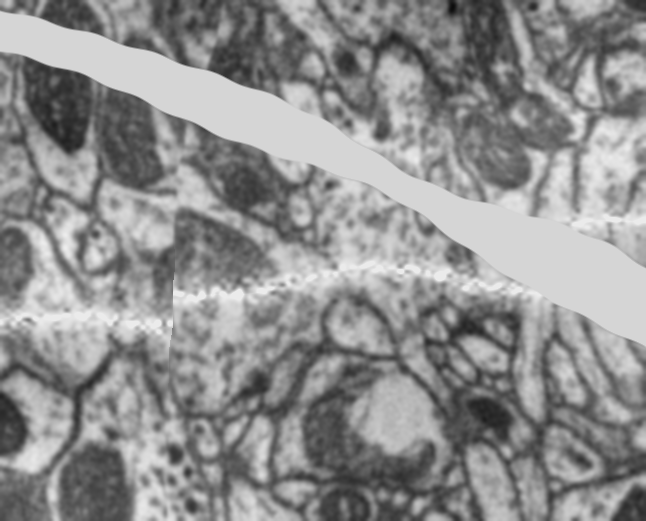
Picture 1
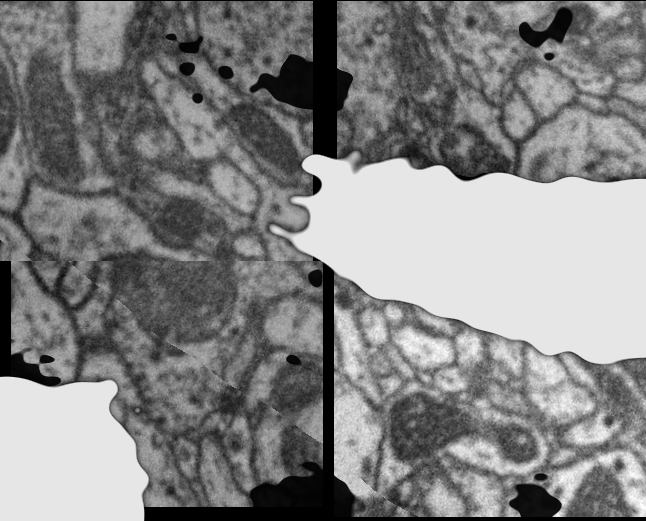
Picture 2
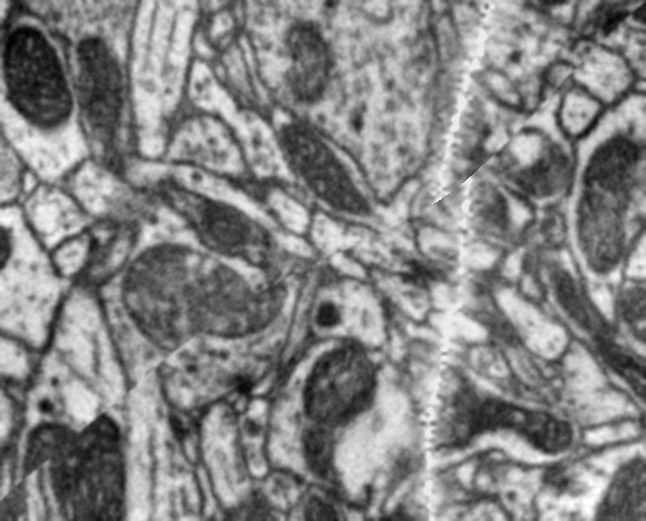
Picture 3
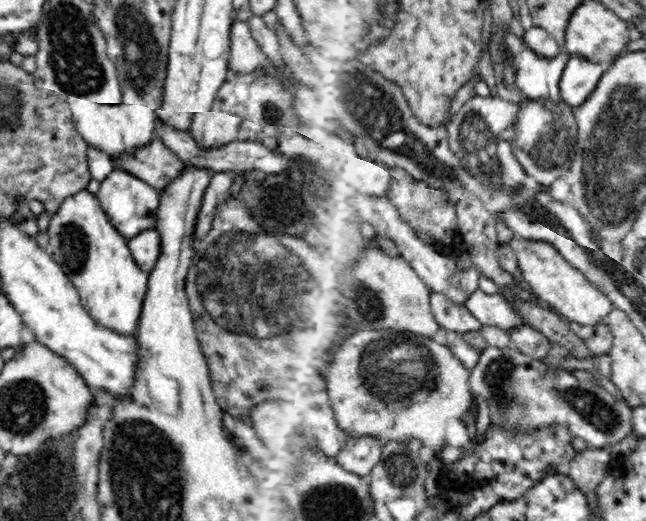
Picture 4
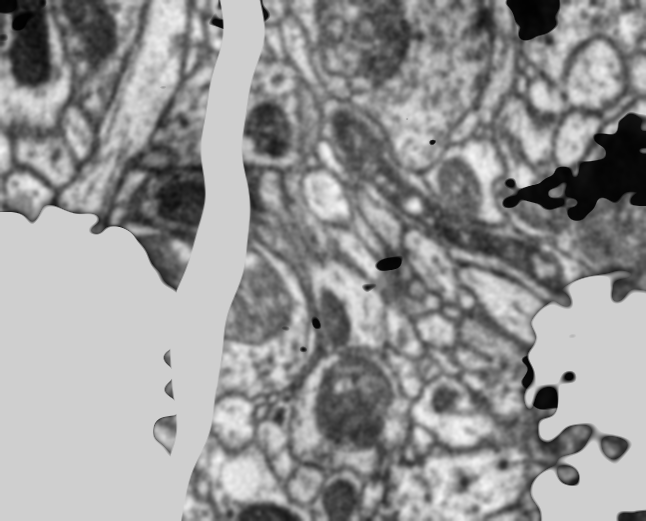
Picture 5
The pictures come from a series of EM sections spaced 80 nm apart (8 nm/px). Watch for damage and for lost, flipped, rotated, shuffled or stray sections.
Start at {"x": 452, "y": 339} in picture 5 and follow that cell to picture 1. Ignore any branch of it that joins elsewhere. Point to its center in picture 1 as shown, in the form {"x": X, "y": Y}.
{"x": 490, "y": 358}

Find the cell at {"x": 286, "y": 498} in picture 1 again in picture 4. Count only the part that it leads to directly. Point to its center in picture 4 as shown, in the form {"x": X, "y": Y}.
{"x": 360, "y": 456}

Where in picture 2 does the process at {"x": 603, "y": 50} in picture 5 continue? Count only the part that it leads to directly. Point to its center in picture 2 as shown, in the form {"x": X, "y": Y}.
{"x": 547, "y": 90}

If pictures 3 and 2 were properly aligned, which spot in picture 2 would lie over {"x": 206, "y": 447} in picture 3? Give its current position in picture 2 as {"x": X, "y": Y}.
{"x": 198, "y": 464}

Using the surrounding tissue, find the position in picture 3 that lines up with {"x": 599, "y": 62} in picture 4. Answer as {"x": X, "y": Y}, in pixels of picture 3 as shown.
{"x": 595, "y": 93}

